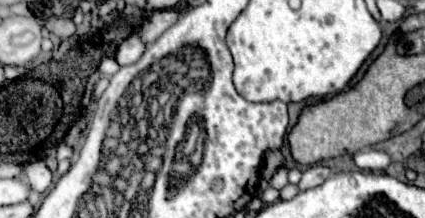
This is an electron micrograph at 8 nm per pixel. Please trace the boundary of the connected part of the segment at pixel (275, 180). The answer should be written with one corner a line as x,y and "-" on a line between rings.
281,165
275,173
273,173
273,177
271,177
271,181
269,181
269,185
271,187
275,187
275,189
281,189
281,187
285,187
289,181
287,181
287,165

